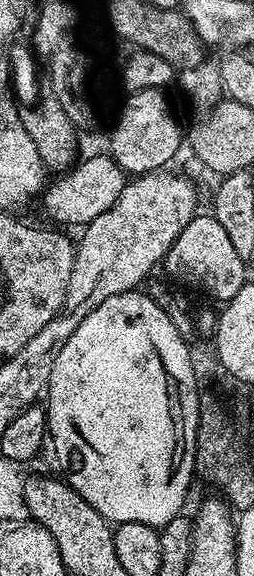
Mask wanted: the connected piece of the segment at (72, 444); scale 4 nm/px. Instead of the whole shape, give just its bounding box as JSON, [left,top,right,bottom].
[46,290,200,528]

